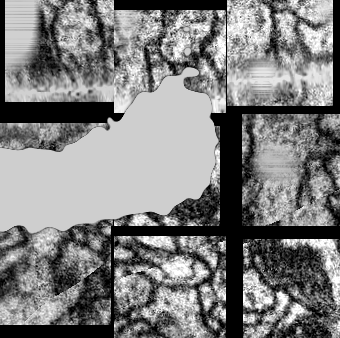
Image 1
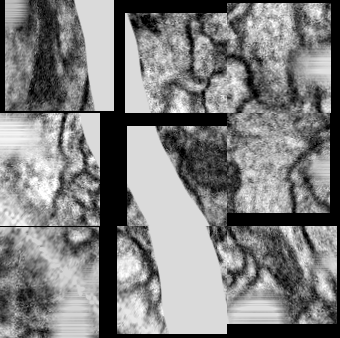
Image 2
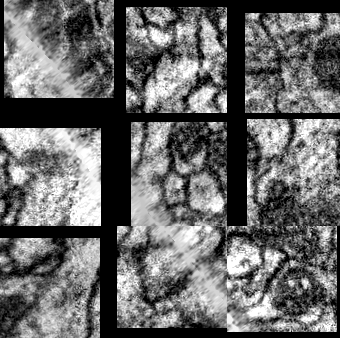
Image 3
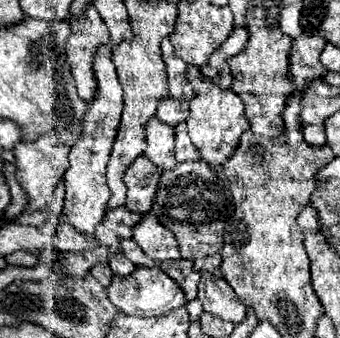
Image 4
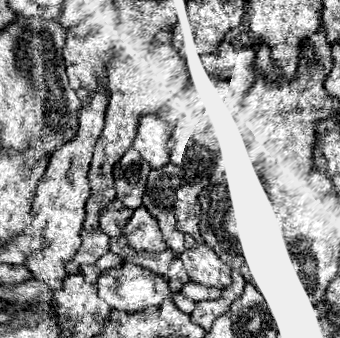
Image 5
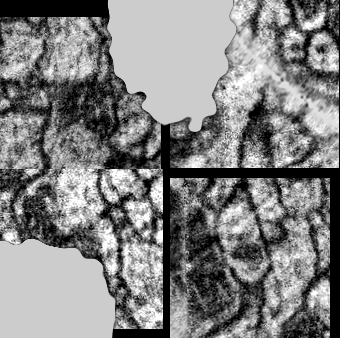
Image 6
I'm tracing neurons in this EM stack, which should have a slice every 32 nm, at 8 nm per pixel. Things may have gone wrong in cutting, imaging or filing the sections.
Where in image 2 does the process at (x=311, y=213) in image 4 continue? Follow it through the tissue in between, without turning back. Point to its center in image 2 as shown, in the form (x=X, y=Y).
(x=297, y=178)

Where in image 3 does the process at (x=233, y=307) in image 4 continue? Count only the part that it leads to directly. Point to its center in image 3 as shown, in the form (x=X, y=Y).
(x=239, y=258)

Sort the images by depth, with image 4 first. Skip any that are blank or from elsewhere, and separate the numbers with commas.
4, 2, 5, 1, 6, 3

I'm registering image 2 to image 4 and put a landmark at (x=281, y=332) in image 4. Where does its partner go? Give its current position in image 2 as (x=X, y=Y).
(x=283, y=285)

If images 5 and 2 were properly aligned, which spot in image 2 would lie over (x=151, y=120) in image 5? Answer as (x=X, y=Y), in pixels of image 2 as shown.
(x=182, y=90)

